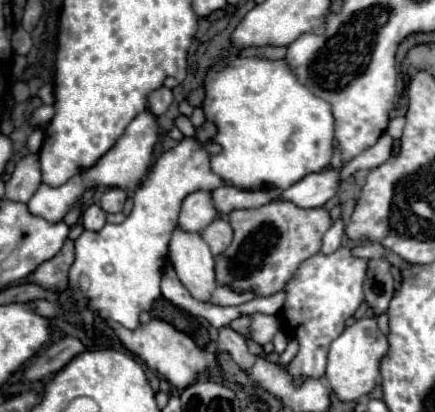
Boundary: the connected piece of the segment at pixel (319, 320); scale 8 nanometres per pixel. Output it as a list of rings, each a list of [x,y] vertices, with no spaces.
[[[342,246],[336,252],[324,256],[316,254],[308,258],[296,276],[286,284],[286,302],[280,316],[286,322],[286,332],[296,336],[300,352],[288,364],[288,372],[300,382],[302,376],[322,378],[326,372],[328,346],[336,336],[344,332],[344,324],[354,316],[364,302],[364,276],[368,272],[368,258],[352,256],[350,248]]]

